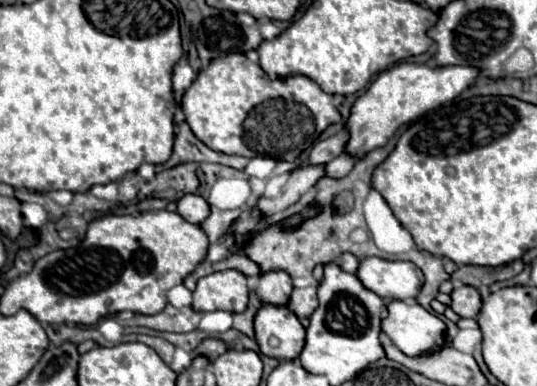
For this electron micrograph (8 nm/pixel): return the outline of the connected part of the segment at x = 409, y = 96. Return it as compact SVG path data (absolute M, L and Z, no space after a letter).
M397 63L387 71L381 71L367 93L363 93L351 109L351 117L347 121L351 141L347 143L345 151L361 159L371 149L383 147L401 125L417 121L427 112L453 101L459 93L469 89L479 79L479 73L481 69L477 67L431 67L427 63Z

